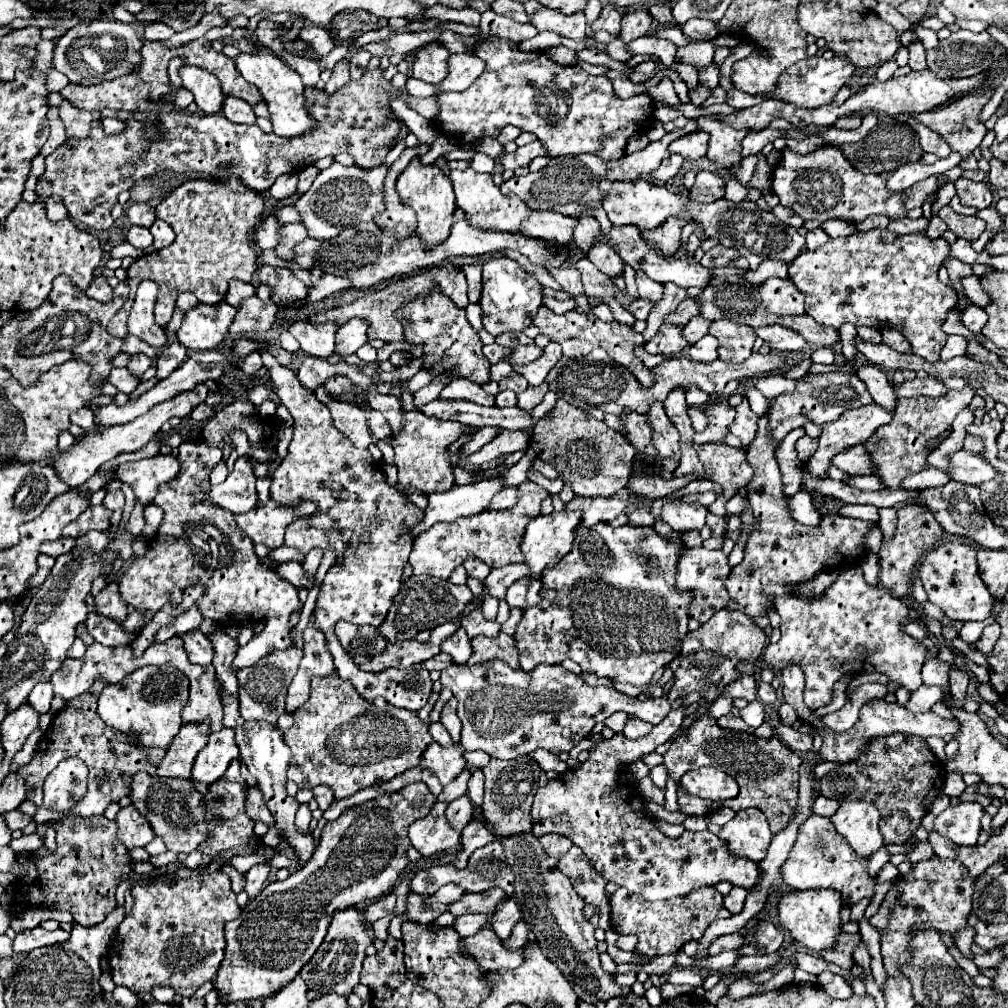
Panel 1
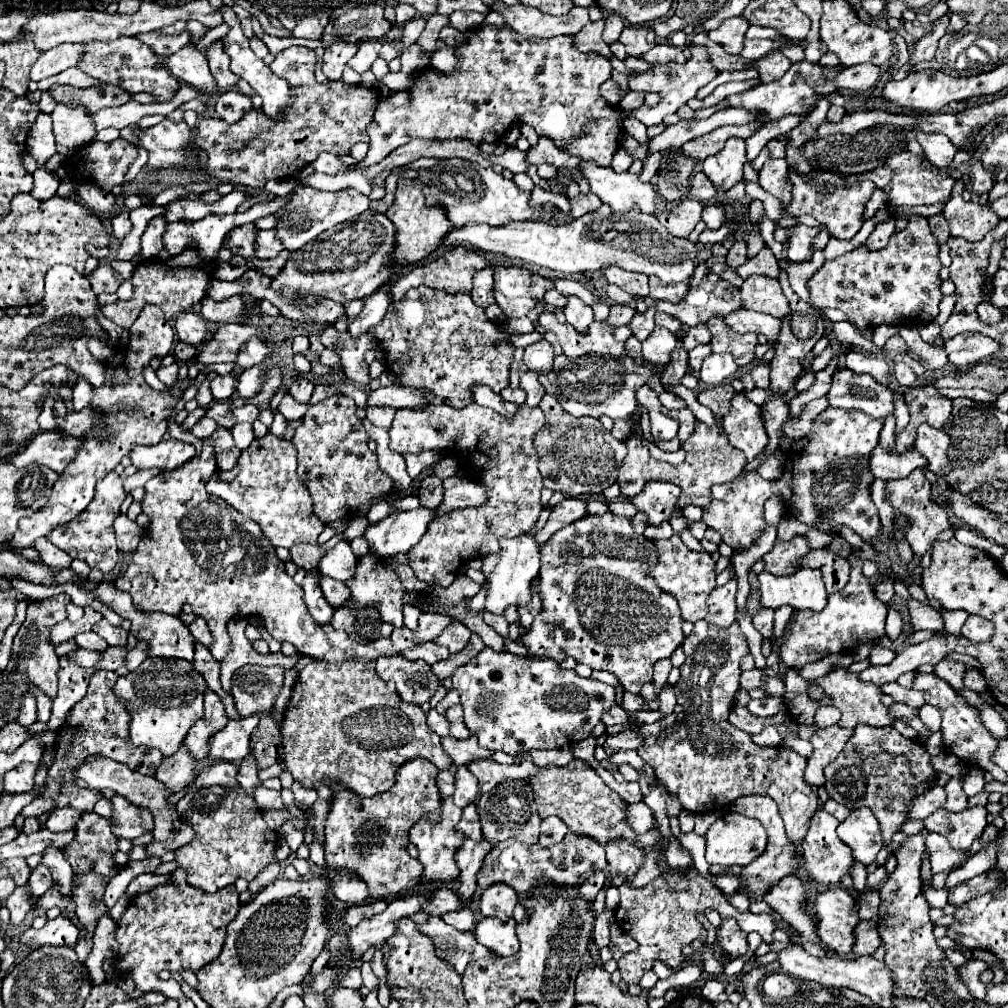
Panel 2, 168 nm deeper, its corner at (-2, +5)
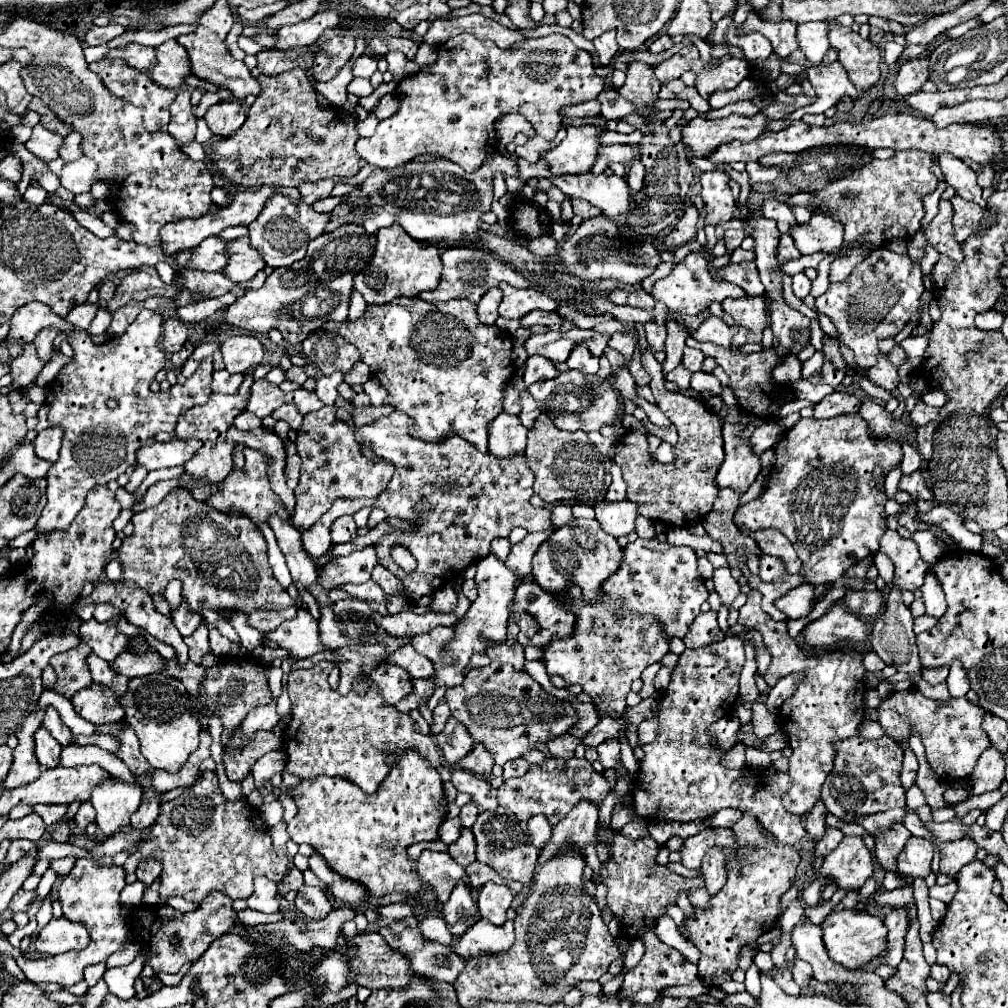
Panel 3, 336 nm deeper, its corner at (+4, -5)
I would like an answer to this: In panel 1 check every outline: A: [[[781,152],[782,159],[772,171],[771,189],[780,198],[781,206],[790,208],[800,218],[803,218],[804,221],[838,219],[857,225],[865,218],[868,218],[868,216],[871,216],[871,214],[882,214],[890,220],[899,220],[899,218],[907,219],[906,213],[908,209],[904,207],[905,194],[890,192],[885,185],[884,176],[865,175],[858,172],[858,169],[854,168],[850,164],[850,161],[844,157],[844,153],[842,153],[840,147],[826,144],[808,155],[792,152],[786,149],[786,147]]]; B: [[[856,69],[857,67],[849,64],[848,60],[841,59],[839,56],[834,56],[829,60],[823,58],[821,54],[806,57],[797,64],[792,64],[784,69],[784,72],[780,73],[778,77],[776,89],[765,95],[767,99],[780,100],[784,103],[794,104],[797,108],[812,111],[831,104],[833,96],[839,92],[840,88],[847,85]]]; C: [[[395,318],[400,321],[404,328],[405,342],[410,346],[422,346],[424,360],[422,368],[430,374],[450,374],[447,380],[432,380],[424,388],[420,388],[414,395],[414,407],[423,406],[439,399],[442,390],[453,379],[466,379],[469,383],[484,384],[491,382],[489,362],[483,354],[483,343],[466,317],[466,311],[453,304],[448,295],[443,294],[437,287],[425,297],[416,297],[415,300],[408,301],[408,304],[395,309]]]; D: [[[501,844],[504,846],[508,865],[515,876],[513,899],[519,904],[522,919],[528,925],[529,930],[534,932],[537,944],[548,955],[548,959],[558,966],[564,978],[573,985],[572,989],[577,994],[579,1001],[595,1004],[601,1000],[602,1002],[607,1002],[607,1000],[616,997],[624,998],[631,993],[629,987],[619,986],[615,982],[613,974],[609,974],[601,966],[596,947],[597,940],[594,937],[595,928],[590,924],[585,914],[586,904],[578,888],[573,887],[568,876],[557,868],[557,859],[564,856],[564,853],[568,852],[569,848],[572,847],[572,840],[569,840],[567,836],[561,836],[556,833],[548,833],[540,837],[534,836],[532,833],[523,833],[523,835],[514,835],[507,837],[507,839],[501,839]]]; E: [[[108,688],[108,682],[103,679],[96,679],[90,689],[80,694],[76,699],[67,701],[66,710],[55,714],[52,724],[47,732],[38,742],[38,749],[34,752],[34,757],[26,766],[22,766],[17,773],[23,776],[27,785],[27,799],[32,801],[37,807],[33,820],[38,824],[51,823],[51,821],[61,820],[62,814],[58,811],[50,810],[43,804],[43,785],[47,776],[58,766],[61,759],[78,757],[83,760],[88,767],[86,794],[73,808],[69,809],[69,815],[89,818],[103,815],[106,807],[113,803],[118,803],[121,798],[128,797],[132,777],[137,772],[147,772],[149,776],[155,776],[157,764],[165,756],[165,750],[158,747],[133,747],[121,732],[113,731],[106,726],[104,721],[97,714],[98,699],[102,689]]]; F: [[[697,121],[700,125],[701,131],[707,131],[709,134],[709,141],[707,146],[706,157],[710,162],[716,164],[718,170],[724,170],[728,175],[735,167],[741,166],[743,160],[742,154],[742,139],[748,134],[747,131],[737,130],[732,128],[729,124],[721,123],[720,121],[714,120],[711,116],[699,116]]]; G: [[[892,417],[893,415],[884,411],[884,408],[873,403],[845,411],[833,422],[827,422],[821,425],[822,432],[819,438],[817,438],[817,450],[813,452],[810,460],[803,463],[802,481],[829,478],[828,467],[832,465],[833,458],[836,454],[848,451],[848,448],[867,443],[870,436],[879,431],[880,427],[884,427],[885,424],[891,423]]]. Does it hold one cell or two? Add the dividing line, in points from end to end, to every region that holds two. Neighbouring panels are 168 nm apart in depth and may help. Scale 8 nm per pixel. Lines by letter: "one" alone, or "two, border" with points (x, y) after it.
A: one
B: one
C: one
D: two, border (538, 837), (540, 846), (556, 859)
E: one
F: one
G: one

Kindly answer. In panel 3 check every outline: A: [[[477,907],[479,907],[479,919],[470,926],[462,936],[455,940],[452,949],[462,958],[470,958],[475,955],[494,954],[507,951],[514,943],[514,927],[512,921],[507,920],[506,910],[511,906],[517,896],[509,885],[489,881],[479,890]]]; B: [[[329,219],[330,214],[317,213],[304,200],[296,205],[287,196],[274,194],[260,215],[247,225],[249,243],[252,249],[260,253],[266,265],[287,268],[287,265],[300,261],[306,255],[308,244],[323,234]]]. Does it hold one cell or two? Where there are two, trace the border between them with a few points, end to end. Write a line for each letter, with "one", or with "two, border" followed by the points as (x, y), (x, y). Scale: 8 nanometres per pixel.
A: two, border (480, 917), (486, 918), (497, 925), (501, 925), (507, 920)
B: one

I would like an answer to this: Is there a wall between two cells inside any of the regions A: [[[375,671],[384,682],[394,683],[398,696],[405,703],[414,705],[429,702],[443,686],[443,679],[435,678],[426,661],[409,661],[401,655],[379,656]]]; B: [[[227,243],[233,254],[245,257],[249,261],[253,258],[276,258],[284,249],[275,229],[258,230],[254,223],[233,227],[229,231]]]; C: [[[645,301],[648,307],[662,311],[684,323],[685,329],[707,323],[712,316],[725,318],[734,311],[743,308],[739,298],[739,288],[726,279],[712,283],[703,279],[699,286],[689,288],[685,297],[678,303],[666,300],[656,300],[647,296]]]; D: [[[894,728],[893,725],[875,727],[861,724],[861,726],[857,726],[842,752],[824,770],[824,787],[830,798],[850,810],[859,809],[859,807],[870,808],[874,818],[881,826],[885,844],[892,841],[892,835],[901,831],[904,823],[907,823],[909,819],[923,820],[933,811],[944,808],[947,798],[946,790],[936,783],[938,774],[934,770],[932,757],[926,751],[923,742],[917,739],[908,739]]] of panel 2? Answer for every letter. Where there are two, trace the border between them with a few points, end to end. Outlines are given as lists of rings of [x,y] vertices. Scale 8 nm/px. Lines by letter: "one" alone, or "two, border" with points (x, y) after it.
A: one
B: two, border (259, 230), (255, 236), (255, 257)
C: one
D: two, border (936, 785), (922, 792), (911, 803), (908, 809), (909, 818)

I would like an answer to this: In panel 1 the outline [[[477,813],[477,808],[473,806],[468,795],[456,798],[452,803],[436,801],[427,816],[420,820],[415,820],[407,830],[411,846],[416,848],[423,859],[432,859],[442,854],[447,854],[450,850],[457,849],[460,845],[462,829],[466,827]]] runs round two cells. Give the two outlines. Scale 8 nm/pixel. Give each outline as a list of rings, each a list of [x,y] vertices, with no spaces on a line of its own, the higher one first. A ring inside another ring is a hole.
[[[465,795],[448,804],[446,817],[450,826],[456,832],[462,833],[462,829],[475,818],[476,813],[477,808],[468,799],[468,795]]]
[[[436,801],[427,816],[415,820],[407,830],[411,846],[416,848],[423,859],[432,859],[460,845],[461,833],[448,823],[446,812],[448,804]]]

